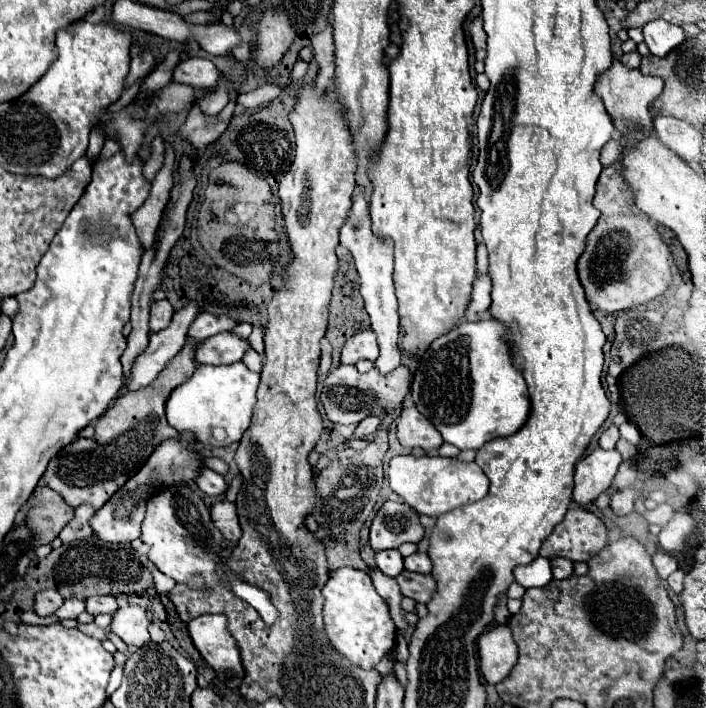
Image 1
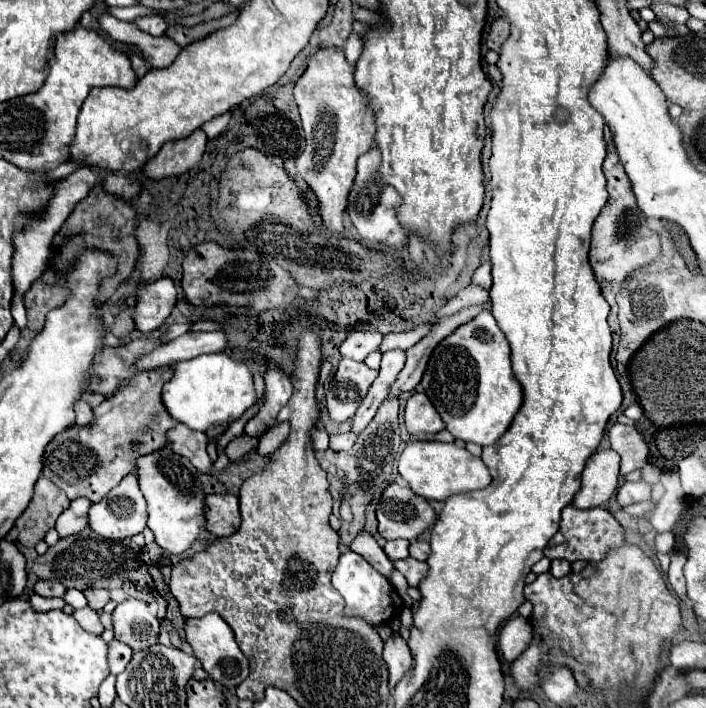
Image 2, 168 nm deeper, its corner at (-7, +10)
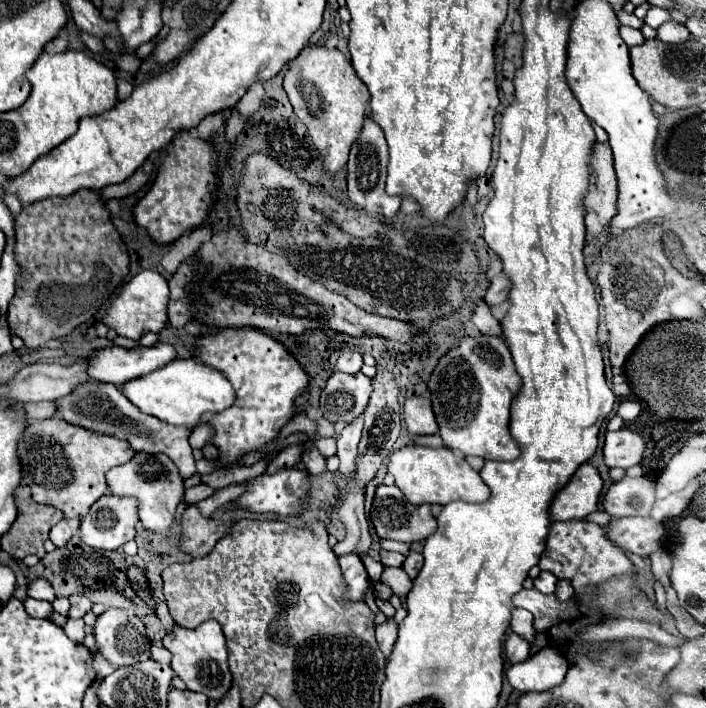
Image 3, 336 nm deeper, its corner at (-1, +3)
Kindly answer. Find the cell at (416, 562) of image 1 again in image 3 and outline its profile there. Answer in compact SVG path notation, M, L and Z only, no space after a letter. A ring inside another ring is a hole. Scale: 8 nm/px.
M410 550L410 554L406 556L406 560L404 560L402 568L404 568L404 572L406 572L410 578L416 578L416 576L418 576L418 572L420 572L420 568L422 568L422 562L424 562L422 554L420 554L420 552Z

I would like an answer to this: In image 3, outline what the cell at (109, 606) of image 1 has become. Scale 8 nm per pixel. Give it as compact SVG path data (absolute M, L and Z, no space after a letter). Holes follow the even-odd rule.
M76 594L76 596L70 598L70 602L72 602L72 608L70 608L68 616L72 616L72 618L82 618L92 608L92 602L86 596L78 596Z

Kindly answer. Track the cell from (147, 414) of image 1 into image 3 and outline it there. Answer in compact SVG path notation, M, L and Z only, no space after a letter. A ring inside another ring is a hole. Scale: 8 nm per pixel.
M50 418L36 422L32 420L26 428L26 436L20 444L20 460L22 460L22 484L28 484L32 488L32 498L38 504L50 504L64 512L64 516L84 516L88 514L90 506L106 494L106 472L114 466L126 464L132 460L136 452L130 448L128 440L120 440L116 436L106 436L100 432L90 432L82 426L74 426L62 418Z

